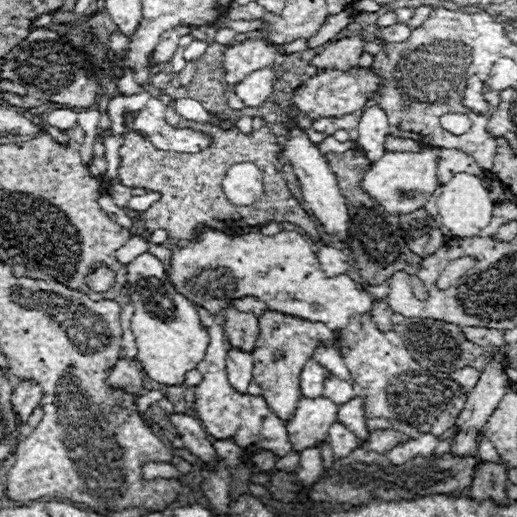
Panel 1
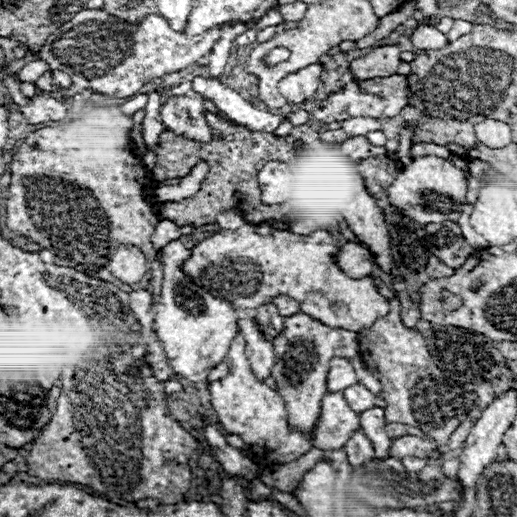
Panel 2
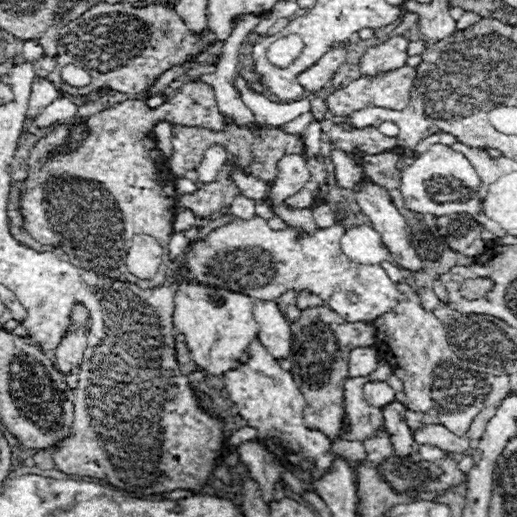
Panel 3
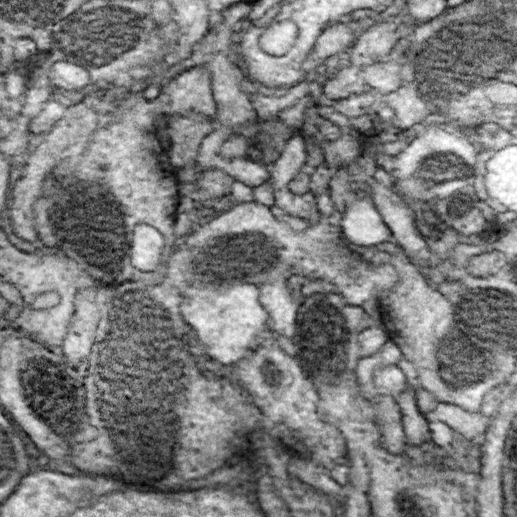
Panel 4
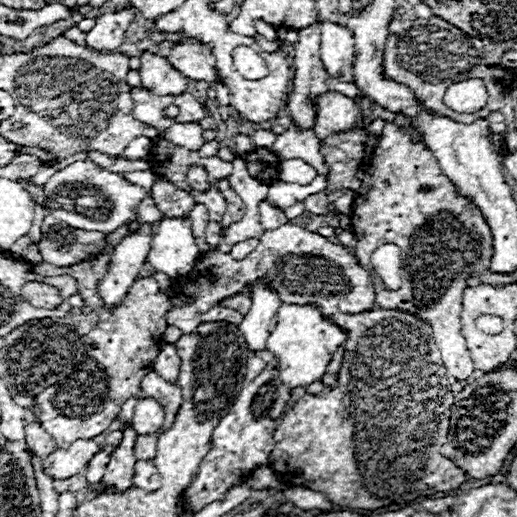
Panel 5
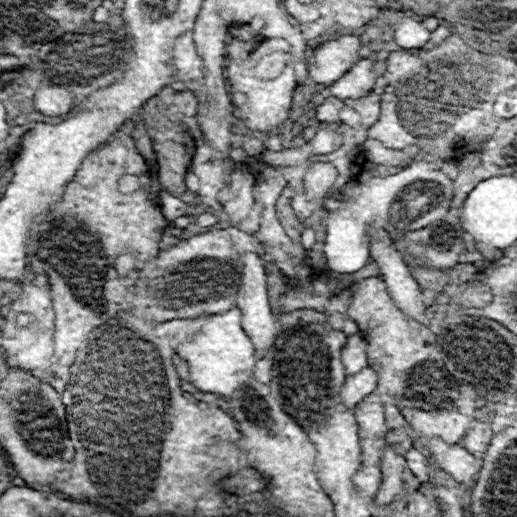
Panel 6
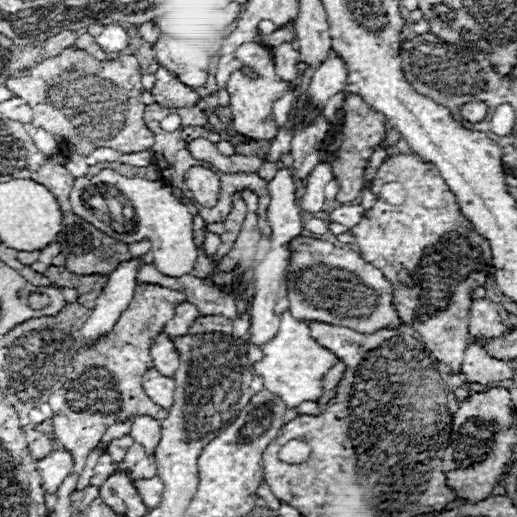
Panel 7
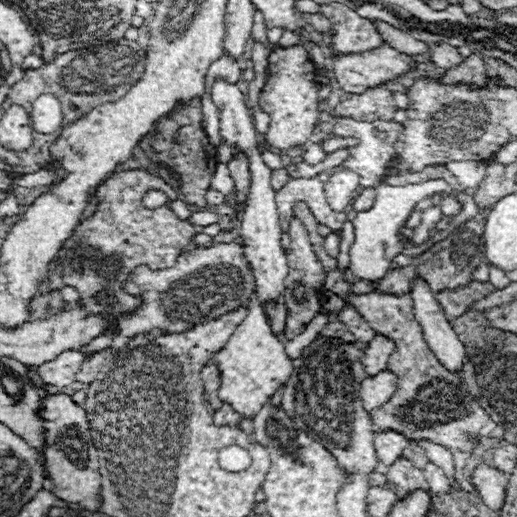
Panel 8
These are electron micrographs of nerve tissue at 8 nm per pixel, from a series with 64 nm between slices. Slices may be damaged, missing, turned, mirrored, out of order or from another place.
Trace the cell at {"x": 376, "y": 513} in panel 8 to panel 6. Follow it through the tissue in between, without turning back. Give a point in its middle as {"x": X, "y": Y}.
{"x": 365, "y": 481}

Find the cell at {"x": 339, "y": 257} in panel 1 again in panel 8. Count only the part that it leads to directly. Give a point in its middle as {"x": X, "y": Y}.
{"x": 377, "y": 240}

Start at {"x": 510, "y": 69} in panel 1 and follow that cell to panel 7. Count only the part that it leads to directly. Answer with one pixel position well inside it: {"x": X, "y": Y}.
{"x": 14, "y": 109}

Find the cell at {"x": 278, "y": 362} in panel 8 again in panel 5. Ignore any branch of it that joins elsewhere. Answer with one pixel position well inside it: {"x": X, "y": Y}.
{"x": 302, "y": 342}

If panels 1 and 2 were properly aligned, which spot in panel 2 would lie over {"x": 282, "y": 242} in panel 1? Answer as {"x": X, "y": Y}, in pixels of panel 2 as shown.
{"x": 311, "y": 240}

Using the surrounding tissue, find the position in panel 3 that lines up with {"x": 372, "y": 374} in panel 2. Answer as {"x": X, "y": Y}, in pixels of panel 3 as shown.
{"x": 390, "y": 362}

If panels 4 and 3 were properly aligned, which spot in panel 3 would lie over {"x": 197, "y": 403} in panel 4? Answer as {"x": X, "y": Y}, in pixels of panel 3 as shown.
{"x": 187, "y": 413}

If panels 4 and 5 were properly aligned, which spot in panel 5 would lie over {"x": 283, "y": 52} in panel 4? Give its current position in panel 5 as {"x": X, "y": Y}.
{"x": 248, "y": 76}

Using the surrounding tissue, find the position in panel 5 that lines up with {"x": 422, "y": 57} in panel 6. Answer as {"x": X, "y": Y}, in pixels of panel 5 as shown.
{"x": 94, "y": 59}

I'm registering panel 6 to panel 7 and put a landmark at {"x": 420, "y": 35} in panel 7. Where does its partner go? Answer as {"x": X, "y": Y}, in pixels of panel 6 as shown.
{"x": 104, "y": 27}

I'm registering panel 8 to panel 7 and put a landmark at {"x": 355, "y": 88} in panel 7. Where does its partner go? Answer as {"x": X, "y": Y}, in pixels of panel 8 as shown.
{"x": 191, "y": 94}

